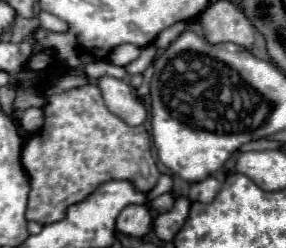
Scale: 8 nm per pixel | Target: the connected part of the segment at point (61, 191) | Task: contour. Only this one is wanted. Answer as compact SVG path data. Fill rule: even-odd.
M86 84L82 88L66 90L62 94L52 94L46 98L46 104L42 108L44 112L44 126L38 130L36 136L32 136L24 150L22 150L22 166L26 174L30 176L30 198L28 198L28 212L26 218L34 220L38 224L52 224L64 218L64 210L80 200L84 200L88 194L92 194L100 184L110 180L128 180L134 184L138 192L148 194L156 182L158 182L158 168L150 154L150 136L144 126L128 126L118 116L114 116L100 96L100 90L94 84ZM140 160L148 162L150 176L142 176L140 172Z

